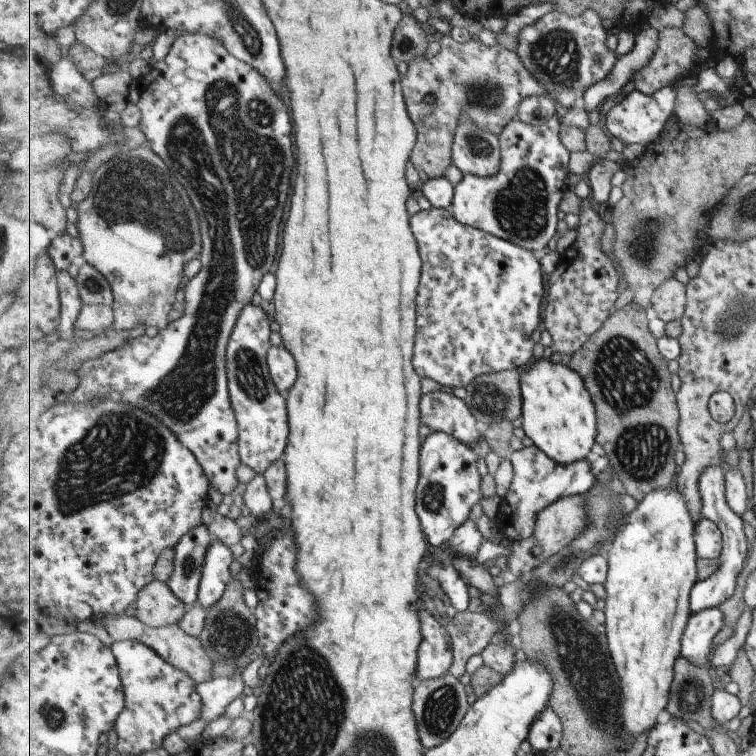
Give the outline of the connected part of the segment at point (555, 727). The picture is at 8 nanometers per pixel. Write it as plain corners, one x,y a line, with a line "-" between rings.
547,706
531,727
528,742
535,751
549,755
562,746
563,730
562,718
551,706

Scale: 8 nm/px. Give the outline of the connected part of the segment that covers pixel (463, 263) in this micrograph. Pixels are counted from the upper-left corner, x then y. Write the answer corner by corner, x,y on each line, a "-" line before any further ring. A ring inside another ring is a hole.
433,207
411,218
422,255
422,284
417,297
418,338
415,370
449,388
466,389
477,377
520,369
533,356
533,334
541,326
545,296
542,262
531,250
483,228
459,222
448,208

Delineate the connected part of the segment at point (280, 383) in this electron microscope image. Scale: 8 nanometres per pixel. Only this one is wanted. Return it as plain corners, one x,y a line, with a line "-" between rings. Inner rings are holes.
284,344
272,346
267,358
277,390
287,396
287,390
297,380
297,362
295,362
295,358
291,356
291,352
285,348

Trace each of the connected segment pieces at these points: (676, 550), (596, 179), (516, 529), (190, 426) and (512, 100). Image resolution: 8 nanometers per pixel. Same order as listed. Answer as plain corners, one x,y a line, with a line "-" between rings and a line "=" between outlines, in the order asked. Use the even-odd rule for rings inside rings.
662,488
661,490
653,490
651,494
647,494
647,498
643,502
638,503
637,508
627,516
625,523
617,528
617,533
613,543
607,548
607,556
609,558
609,572
606,580
607,598
605,599
605,623
606,635
610,646
610,653
614,658
615,666
617,667
619,678
622,678
622,705
619,714
621,714
621,724
623,724
623,732
621,738
623,742
627,742
627,748
623,748
621,752
629,749
629,746
634,742
635,738
642,733
650,732
657,725
657,716
662,710
666,710
670,705
671,687
674,684
676,664
679,657
682,656
683,636
685,636
687,625
690,622
692,614
690,598
691,591
697,584
698,578
698,551
696,550
695,534
696,534
695,519
691,516
690,506
687,506
687,499
683,498
683,493
680,490
673,488
=
603,159
593,165
591,172
586,177
586,181
589,184
591,190
591,198
595,202
595,205
601,203
605,204
609,200
609,194
611,194
611,178
615,176
616,172
624,169
624,161
610,161
=
533,444
531,447
514,451
509,459
514,475
510,489
506,497
502,499
501,511
507,515
509,522
504,528
503,537
514,542
533,536
538,514
542,510
563,498
587,493
597,482
597,476
591,472
592,458
585,458
571,465
563,465
549,458
543,450
=
178,34
174,43
170,46
167,56
156,64
150,63
151,69
147,74
141,75
132,82
130,95
126,98
128,103
137,105
141,109
142,119
141,130
145,133
147,145
150,146
173,170
175,176
183,182
183,186
189,190
194,207
198,210
200,227
202,230
202,256
199,258
202,263
201,270
184,284
185,298
184,311
181,315
175,316
170,325
155,336
143,334
133,338
129,344
123,345
113,352
108,352
83,362
79,368
75,368
75,376
79,379
79,385
68,399
75,404
87,404
91,400
110,398
115,402
123,404
133,404
135,408
141,408
145,412
151,412
157,420
161,420
177,438
185,445
202,463
203,470
206,471
207,478
211,479
211,486
222,494
231,494
237,486
237,467
242,463
242,456
239,454
239,424
234,411
234,406
230,400
230,386
228,383
228,368
226,367
226,354
230,342
231,333
234,332
235,325
243,309
250,304
253,294
257,294
259,285
262,284
263,277
267,272
273,271
273,264
277,260
277,248
279,248
279,228
283,222
285,214
285,204
289,200
289,190
291,190
291,174
295,170
295,154
293,154
293,122
291,114
281,102
281,98
275,94
275,90
269,86
267,78
259,72
253,65
247,64
235,58
234,54
219,40
206,34
=
447,33
440,37
441,50
431,59
425,56
415,58
409,63
409,76
403,78
403,92
407,94
407,108
411,110
411,118
418,127
418,141
411,155
411,163
416,170
423,170
429,179
445,176
447,168
454,164
451,150
454,148
455,132
458,130
459,118
469,116
477,126
500,135
503,129
513,120
518,119
519,106
523,100
531,96
541,96
547,90
541,86
538,78
524,66
522,58
499,44
485,46
478,38
459,43
-
433,94
433,103
425,103
425,96

